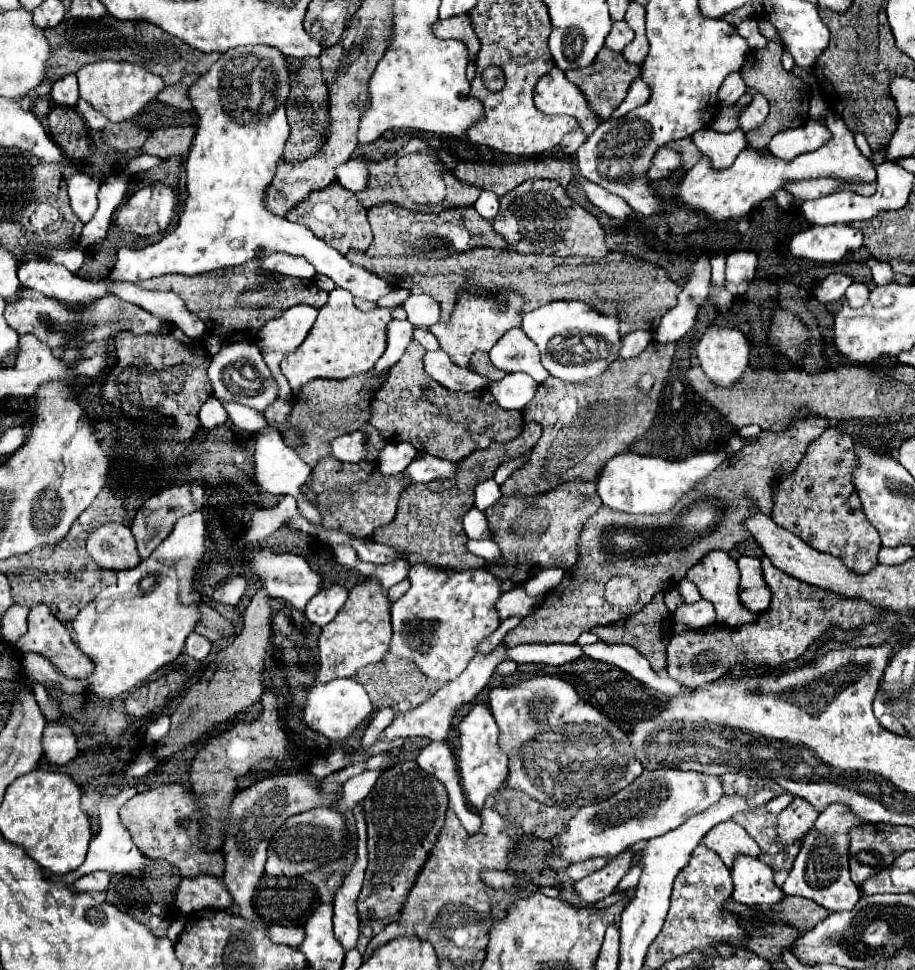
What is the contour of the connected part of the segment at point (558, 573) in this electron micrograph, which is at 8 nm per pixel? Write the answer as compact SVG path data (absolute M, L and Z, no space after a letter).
M547 567L547 569L541 569L535 577L531 577L527 583L525 583L525 591L527 595L541 595L541 593L547 593L549 589L553 589L563 577L563 569L561 567Z

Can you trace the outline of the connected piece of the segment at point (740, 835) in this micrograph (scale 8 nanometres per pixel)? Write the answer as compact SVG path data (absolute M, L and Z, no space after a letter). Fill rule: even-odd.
M725 821L721 825L715 825L705 839L701 839L701 843L709 849L713 849L721 861L731 867L735 855L743 853L743 855L751 855L751 857L759 857L761 849L757 847L757 843L747 835L747 831L733 823L733 821Z

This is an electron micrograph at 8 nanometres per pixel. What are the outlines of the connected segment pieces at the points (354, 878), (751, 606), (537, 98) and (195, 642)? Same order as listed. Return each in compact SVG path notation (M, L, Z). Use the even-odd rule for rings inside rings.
M361 803L353 807L353 817L357 821L357 861L353 869L345 875L345 885L337 889L335 899L333 899L335 937L345 951L351 951L357 945L359 917L357 917L355 901L362 889L367 869L367 825L365 825L365 815L361 811Z
M739 557L737 567L741 571L739 599L751 613L763 613L769 607L771 591L763 581L761 561L757 557Z
M553 67L547 75L543 75L533 91L535 107L547 115L565 113L575 117L581 123L583 133L589 137L597 129L597 119L589 113L587 99L579 91L577 85L569 83L561 69Z
M191 633L187 637L187 643L185 643L185 653L197 661L203 661L211 651L211 641L197 635L197 633Z

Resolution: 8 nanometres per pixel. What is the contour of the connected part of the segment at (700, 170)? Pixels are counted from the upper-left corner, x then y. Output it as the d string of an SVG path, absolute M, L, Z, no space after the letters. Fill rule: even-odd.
M829 111L829 115L825 117L825 125L833 133L831 139L821 149L801 153L793 161L781 161L777 157L771 157L771 153L743 149L731 167L713 169L711 159L703 155L699 163L687 171L679 187L679 199L693 209L709 213L717 221L725 221L731 217L745 215L757 203L773 197L775 191L783 189L787 183L793 183L793 181L807 181L807 179L819 179L819 177L841 177L849 183L875 181L875 169L857 149L853 135L849 133L841 135L841 129L845 129L845 123L841 123L841 119L837 119L833 111Z

